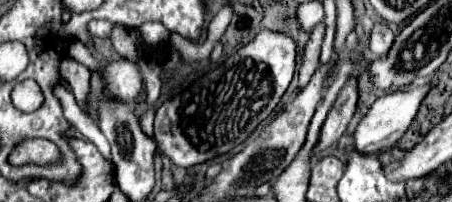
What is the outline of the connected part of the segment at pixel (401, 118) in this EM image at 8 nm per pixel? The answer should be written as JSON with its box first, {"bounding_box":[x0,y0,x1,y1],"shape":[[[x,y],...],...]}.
{"bounding_box":[355,84,431,152],"shape":[[[431,84],[407,86],[407,88],[399,88],[395,92],[387,92],[381,98],[377,98],[375,104],[369,108],[367,116],[357,126],[355,148],[363,150],[363,152],[373,152],[377,148],[385,148],[385,146],[391,146],[393,142],[397,142],[409,130],[409,126],[415,120],[417,110],[419,110],[421,102],[425,100],[425,96],[429,94],[429,90],[431,90]]]}

